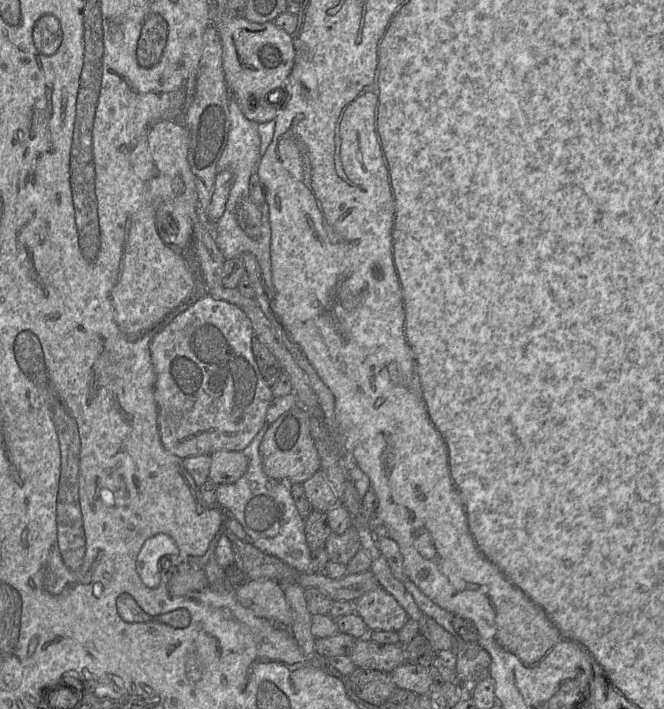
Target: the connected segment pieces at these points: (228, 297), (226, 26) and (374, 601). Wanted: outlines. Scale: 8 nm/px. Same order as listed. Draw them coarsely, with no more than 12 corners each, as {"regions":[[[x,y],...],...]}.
{"regions":[[[198,214],[192,242],[206,294],[238,307],[245,297],[222,285],[224,256]],[[212,15],[225,81],[248,107],[284,90],[292,35]],[[381,586],[353,603],[369,630],[397,632],[404,608]]]}

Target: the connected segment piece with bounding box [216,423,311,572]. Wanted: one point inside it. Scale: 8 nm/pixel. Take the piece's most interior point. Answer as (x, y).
(263, 506)

